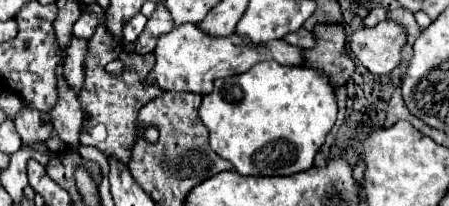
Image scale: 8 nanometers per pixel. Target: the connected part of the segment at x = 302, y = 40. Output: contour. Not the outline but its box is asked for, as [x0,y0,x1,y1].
[284,27,314,49]

